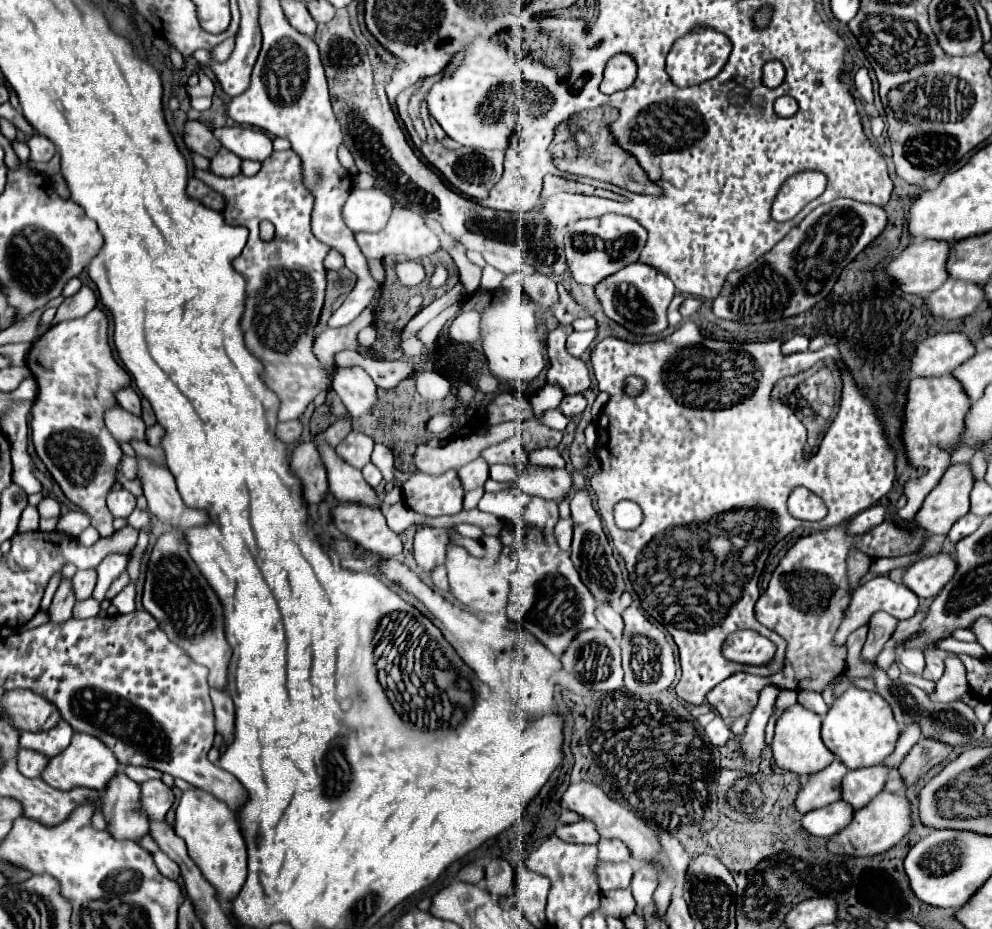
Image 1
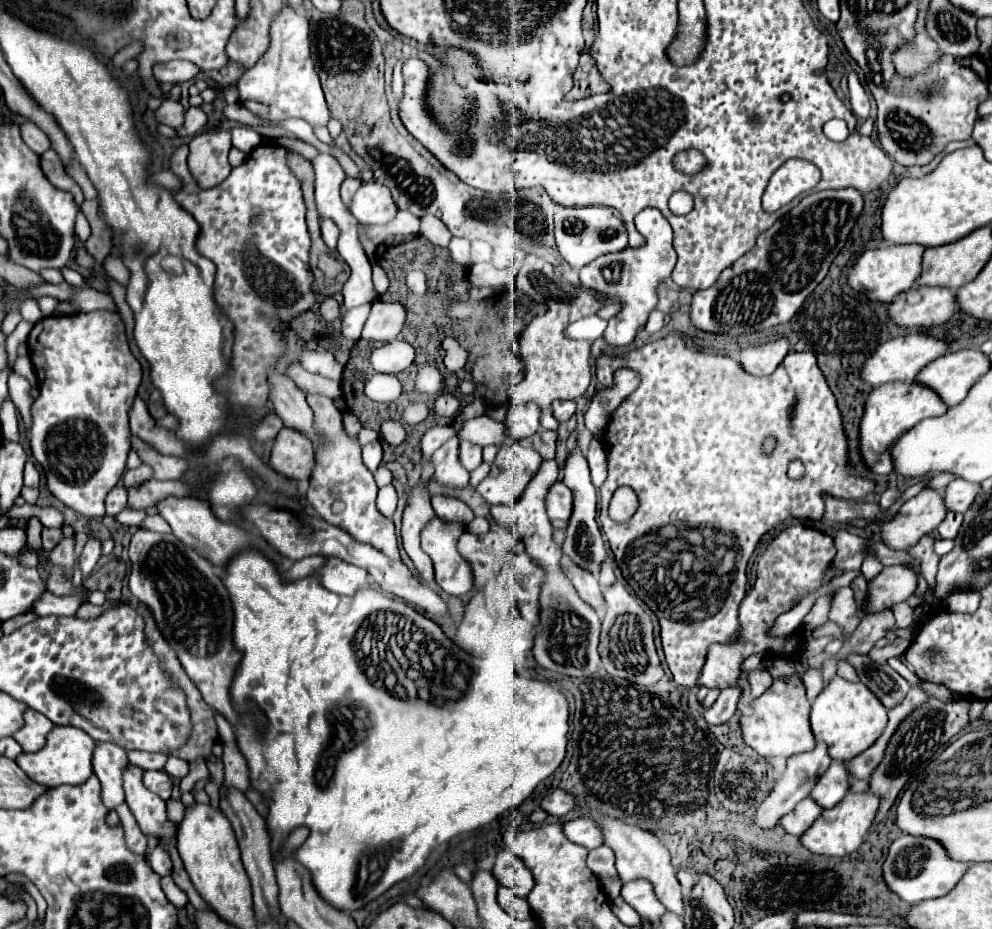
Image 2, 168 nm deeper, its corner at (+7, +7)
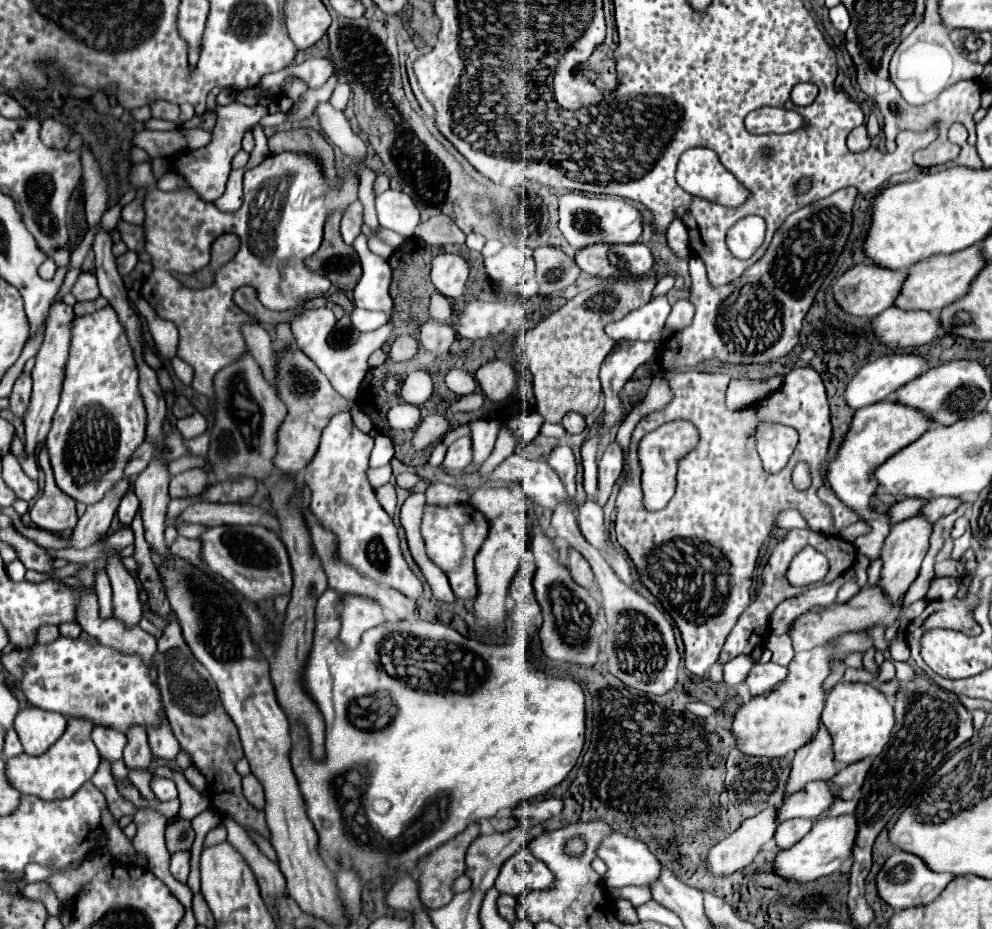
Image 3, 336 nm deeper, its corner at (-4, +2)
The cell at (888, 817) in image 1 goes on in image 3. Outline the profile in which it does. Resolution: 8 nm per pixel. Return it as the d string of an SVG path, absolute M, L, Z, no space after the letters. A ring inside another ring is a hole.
M852 814L818 820L818 822L814 822L812 830L800 842L796 842L792 848L776 854L772 870L776 876L780 876L784 880L794 880L794 882L818 880L822 876L838 872L842 868L842 864L852 858L854 840L856 840L856 818Z

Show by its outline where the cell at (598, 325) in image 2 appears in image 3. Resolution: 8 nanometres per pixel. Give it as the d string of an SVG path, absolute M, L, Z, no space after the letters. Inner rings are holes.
M666 296L652 298L646 306L626 314L622 320L606 326L606 334L614 340L662 340L664 322L668 318L670 304Z

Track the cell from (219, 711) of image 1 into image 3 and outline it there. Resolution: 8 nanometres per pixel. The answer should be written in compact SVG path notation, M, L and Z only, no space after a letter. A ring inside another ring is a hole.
M248 774L242 780L242 788L244 788L244 798L254 806L254 808L264 808L264 790L262 784L256 780L256 776Z

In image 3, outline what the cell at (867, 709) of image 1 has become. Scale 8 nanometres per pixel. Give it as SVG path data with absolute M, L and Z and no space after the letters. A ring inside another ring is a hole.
M838 682L826 696L822 722L832 736L836 760L840 764L854 764L858 760L878 756L884 744L888 744L894 728L894 710L888 698L872 684Z

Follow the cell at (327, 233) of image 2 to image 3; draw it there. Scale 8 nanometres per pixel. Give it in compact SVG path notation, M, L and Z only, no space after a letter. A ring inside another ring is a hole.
M356 200L348 212L342 216L342 226L340 226L340 232L342 232L342 238L346 244L352 244L356 240L356 236L360 234L360 228L362 228L362 202Z

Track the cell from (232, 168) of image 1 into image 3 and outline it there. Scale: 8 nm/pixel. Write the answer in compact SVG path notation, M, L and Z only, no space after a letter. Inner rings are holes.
M232 102L228 106L218 106L216 108L216 126L212 130L212 140L210 144L206 144L204 148L198 150L184 150L180 154L172 154L168 158L168 170L182 174L188 184L198 192L198 196L206 202L214 202L216 198L220 198L226 190L226 180L228 174L232 170L230 162L236 156L236 152L240 152L240 142L244 132L248 130L248 126L254 126L262 120L262 116L266 116L266 108L256 104L256 106L244 106L240 102Z

